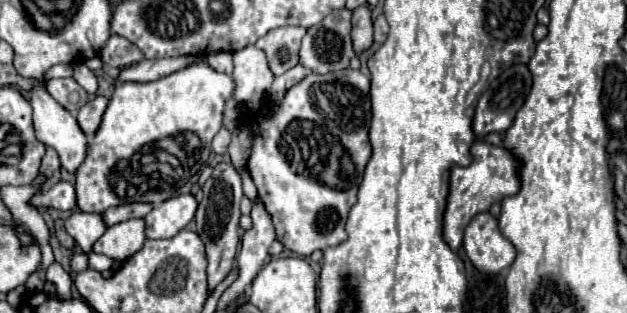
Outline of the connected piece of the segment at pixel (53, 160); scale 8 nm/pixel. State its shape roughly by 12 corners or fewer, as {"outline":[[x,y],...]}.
{"outline":[[46,148],[42,162],[42,176],[50,178],[60,168],[56,150]]}

